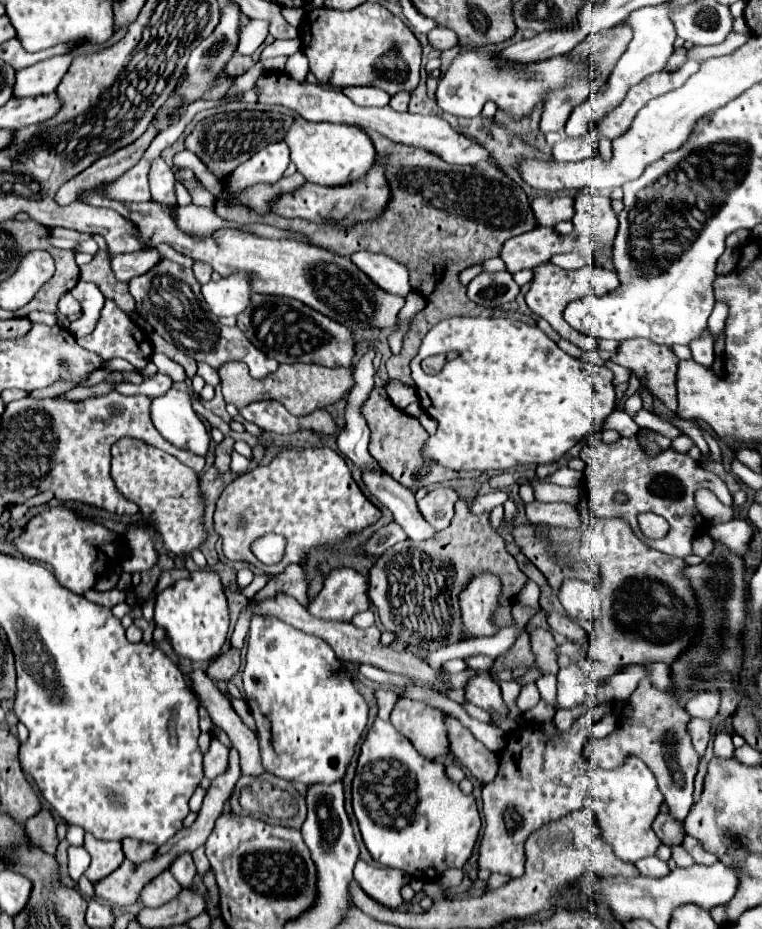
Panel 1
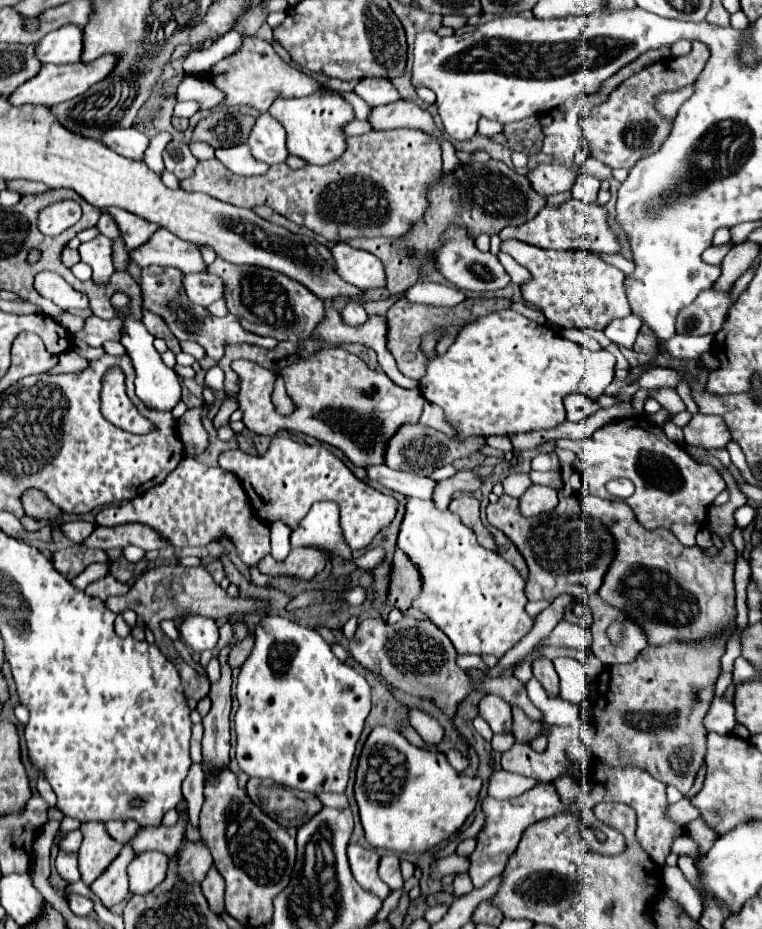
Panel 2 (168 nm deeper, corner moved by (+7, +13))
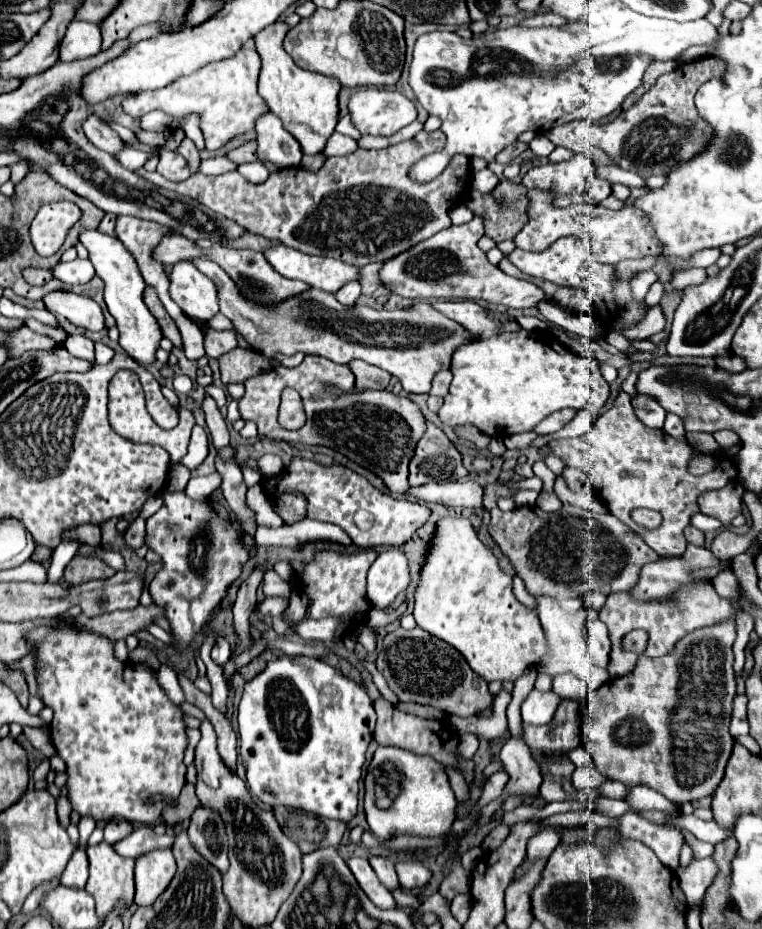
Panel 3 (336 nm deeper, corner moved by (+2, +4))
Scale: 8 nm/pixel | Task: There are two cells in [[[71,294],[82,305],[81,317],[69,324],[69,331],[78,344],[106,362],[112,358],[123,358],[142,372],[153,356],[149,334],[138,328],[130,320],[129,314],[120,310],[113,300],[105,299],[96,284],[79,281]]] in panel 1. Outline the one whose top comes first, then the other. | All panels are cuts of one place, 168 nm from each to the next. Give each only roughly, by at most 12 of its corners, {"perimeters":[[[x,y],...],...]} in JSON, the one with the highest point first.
{"perimeters":[[[82,281],[71,294],[82,305],[69,324],[75,339],[96,327],[105,296],[96,284]],[[105,299],[88,336],[77,341],[106,362],[141,372],[153,356],[149,334]]]}

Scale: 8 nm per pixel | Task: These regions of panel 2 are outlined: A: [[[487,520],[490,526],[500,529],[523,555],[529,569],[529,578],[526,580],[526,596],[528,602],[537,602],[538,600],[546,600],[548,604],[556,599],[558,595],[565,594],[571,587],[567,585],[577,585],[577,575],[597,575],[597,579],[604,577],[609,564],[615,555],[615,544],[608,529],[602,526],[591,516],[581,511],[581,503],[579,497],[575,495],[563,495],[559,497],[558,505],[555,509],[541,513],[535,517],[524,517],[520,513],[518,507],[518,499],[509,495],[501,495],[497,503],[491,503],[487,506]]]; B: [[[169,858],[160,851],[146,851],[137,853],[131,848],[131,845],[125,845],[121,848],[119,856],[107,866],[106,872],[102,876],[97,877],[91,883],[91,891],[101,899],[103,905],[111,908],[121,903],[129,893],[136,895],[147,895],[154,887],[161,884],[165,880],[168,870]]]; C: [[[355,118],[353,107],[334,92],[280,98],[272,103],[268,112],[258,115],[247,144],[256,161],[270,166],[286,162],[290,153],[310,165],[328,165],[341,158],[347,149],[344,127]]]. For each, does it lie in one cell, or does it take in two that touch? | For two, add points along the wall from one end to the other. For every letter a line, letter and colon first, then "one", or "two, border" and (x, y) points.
A: one
B: two, border (138, 853), (127, 866), (127, 883), (130, 892)
C: two, border (268, 111), (284, 129), (285, 145), (289, 153)

